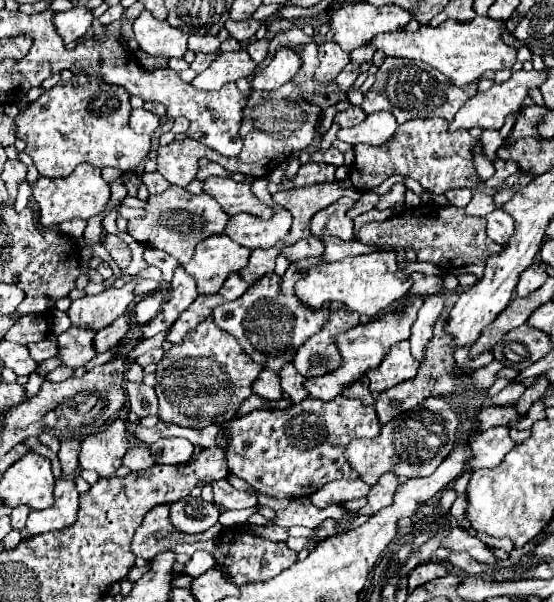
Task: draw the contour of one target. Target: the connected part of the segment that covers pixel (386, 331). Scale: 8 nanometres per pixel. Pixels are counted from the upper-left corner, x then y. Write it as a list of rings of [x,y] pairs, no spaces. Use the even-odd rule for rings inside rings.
[[[410,297],[410,299],[406,299],[406,307],[400,313],[388,313],[388,315],[376,319],[376,321],[370,321],[366,325],[356,325],[354,329],[338,335],[334,341],[336,341],[336,347],[338,347],[338,351],[342,355],[342,363],[332,373],[326,373],[326,375],[314,377],[314,379],[306,379],[304,387],[306,387],[308,395],[314,397],[314,399],[332,401],[336,395],[342,395],[344,387],[348,387],[350,383],[360,379],[368,369],[378,367],[378,363],[382,361],[382,357],[386,355],[386,351],[392,345],[396,345],[396,343],[410,337],[410,327],[412,327],[412,323],[416,319],[418,307],[422,307],[422,301],[424,301],[422,297]]]

